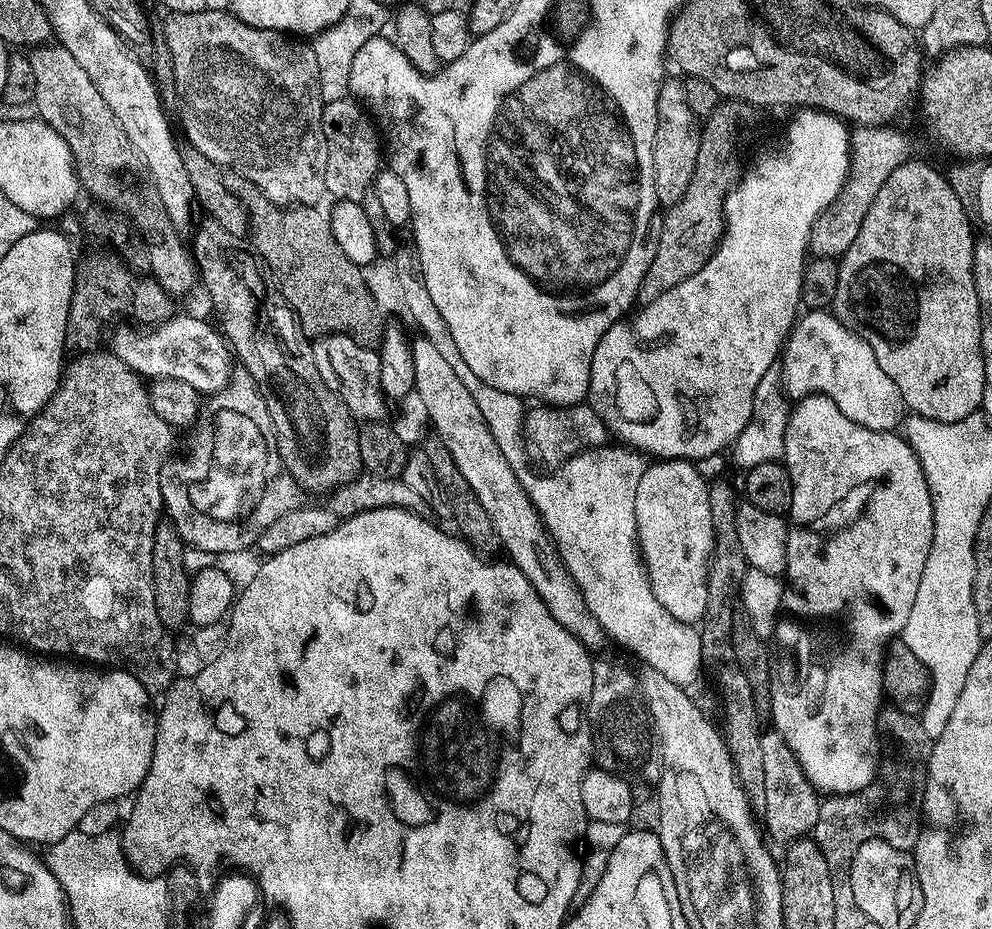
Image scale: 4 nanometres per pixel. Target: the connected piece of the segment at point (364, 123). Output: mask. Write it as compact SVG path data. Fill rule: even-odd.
M345 98L324 104L320 115L322 126L322 138L326 142L326 193L333 201L338 200L359 200L363 201L364 196L372 187L376 173L382 168L382 140L376 137L377 125L373 117L355 99Z

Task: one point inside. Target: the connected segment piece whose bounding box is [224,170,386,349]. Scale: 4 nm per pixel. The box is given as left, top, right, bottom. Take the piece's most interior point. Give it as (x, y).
(327, 294)

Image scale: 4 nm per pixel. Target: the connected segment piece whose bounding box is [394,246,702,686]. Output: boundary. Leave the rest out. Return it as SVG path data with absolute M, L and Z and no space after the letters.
M397 247L394 263L396 263L396 288L402 295L404 295L405 310L412 315L412 320L418 327L420 327L419 331L422 335L424 335L424 337L430 342L434 342L435 348L442 353L442 358L446 358L446 362L450 362L450 367L454 369L454 374L458 374L458 378L462 378L462 386L466 386L466 390L470 390L470 394L474 398L474 402L478 404L478 410L482 412L482 418L486 422L489 434L491 434L494 438L494 442L498 446L498 450L500 450L506 458L506 462L510 465L510 467L512 467L513 471L516 472L516 477L520 480L520 485L523 486L525 495L528 496L529 502L531 502L533 507L536 508L536 511L539 513L539 516L544 523L544 529L548 532L549 536L552 537L552 541L556 543L558 554L560 555L561 560L563 560L566 570L574 578L574 582L578 586L578 590L582 594L582 598L586 602L586 606L590 610L590 614L594 614L594 618L598 618L603 635L607 637L607 639L609 636L610 639L617 640L622 647L626 648L630 652L633 652L633 654L645 664L645 669L662 674L662 678L670 678L670 682L674 682L675 684L681 686L689 686L688 684L694 683L696 680L696 663L701 663L702 660L700 655L699 631L697 631L697 629L691 624L687 624L686 622L678 622L678 618L674 618L674 614L668 613L668 611L663 608L662 602L658 602L658 598L654 598L654 590L650 586L650 582L648 581L648 572L644 569L644 561L640 555L640 541L636 538L634 494L638 494L638 478L642 478L642 474L649 466L649 461L646 459L645 453L627 446L616 446L620 448L612 448L613 446L590 448L587 452L580 452L576 456L569 458L569 460L564 461L563 464L553 467L551 471L549 471L552 472L549 476L539 476L538 473L531 472L531 470L528 469L529 453L526 451L526 440L524 437L526 432L524 426L524 417L526 415L525 401L521 399L521 397L515 396L514 394L506 394L502 390L494 390L490 386L486 386L474 374L474 370L470 370L470 366L466 366L466 362L462 362L462 358L454 346L454 338L450 338L450 330L446 326L446 322L442 322L442 314L438 314L438 306L434 306L434 301L430 299L430 290L426 290L426 282L424 281L424 275L422 274L422 262L420 261L420 256L417 254L415 247Z

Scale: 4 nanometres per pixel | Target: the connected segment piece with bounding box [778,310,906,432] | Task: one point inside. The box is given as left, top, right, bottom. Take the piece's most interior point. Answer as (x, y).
(822, 356)

